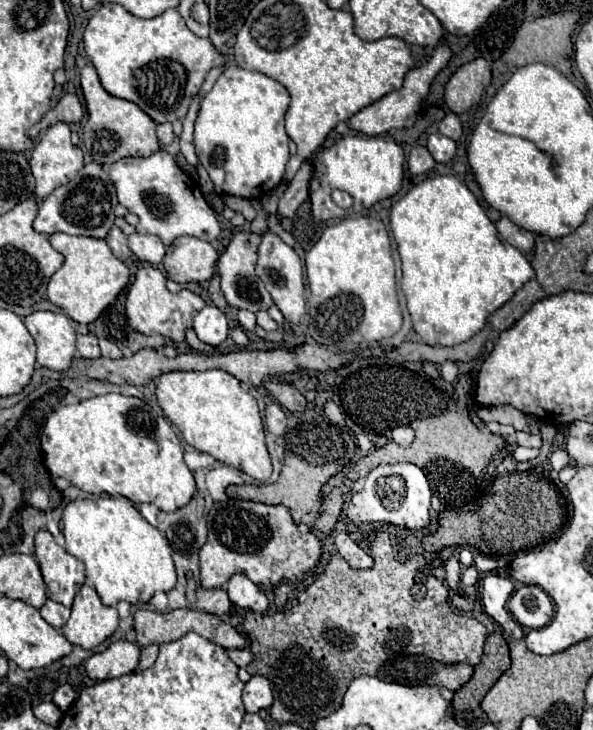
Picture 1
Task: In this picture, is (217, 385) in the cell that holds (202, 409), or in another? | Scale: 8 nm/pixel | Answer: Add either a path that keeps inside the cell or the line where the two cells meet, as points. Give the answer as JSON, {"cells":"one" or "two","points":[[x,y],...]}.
{"cells":"one","points":[[211,399]]}

